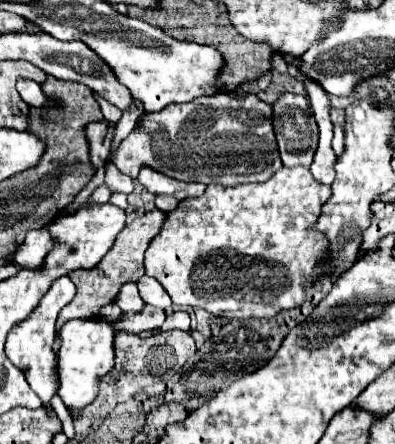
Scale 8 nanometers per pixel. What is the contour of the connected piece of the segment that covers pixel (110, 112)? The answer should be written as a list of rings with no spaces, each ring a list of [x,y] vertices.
[[[94,93],[95,100],[100,104],[101,111],[106,120],[116,124],[122,117],[122,111],[117,107],[112,105],[110,102],[99,96],[97,93]]]

